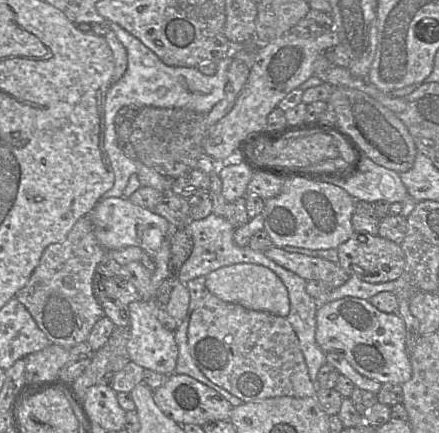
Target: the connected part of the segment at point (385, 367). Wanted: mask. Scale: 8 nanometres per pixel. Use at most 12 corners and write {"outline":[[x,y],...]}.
{"outline":[[369,300],[319,303],[315,339],[380,383],[411,378],[406,329]]}

